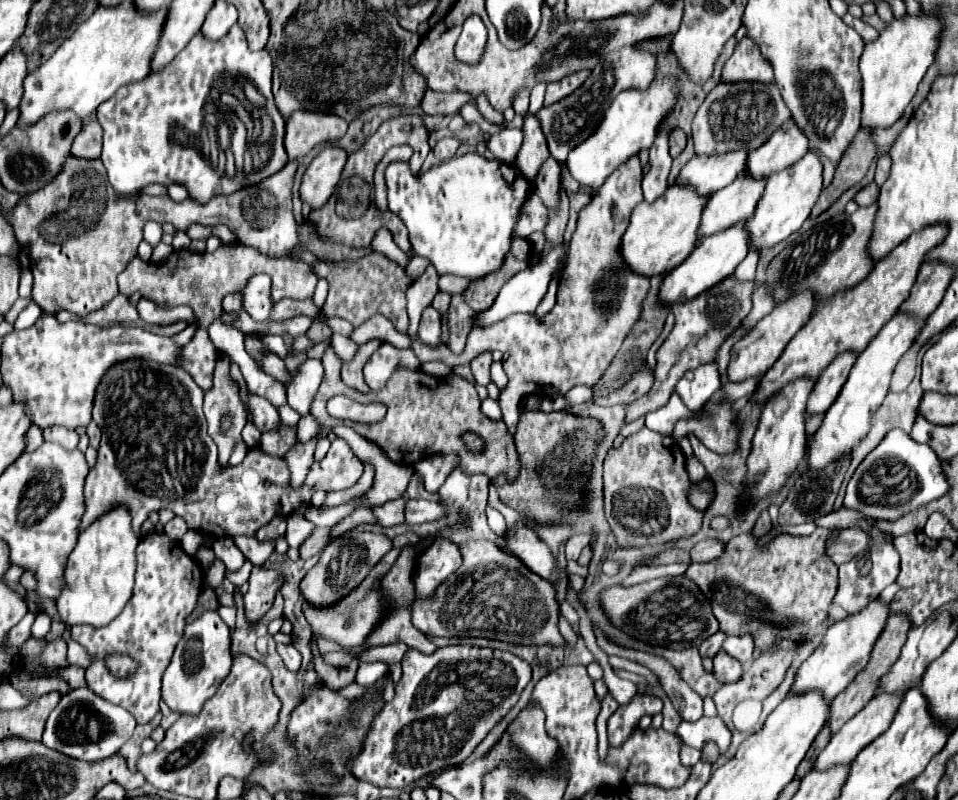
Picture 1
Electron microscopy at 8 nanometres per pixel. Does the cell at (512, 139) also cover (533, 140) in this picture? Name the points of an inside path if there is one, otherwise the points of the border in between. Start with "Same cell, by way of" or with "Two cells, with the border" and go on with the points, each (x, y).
Two cells, with the border (514, 164), (516, 161), (516, 156), (518, 155), (518, 152), (520, 151), (520, 148), (523, 144), (522, 129)

